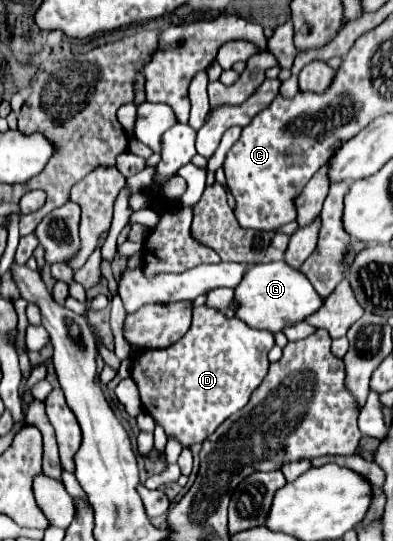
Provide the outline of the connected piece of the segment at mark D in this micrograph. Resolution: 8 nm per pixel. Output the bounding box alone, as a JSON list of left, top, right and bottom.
[132,307,274,447]

